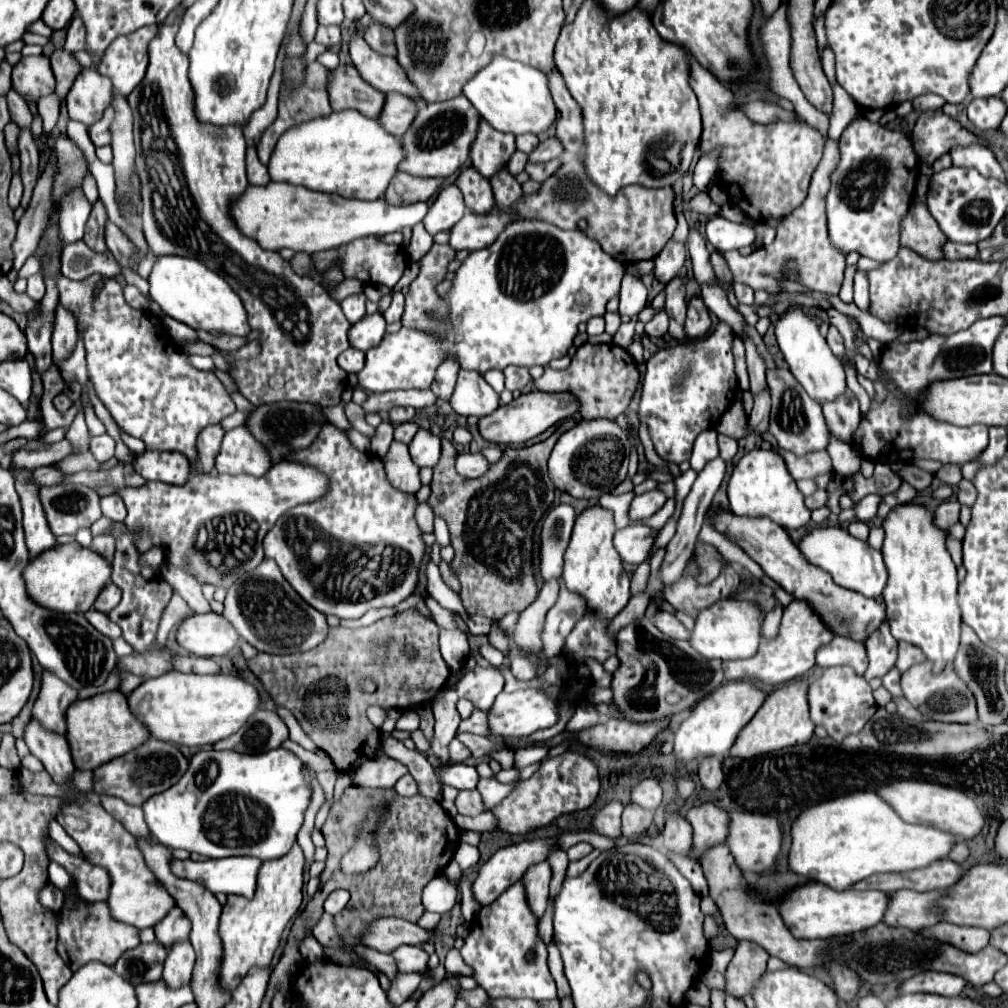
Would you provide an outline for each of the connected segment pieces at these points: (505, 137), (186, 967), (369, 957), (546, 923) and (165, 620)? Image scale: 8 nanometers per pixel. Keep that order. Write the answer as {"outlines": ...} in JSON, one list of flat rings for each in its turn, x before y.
{"outlines":[[[480,121,480,135,476,137,476,143,472,145,472,167,484,175,486,179,492,179,496,173,500,173,504,167,508,167,510,157,514,155,514,135,512,133,500,133,488,123]],[[176,941,168,951,162,977,170,987,180,987,192,979,192,967,194,967,192,943]],[[354,945,354,951,356,955,360,955,362,959,368,961,368,965,384,971,386,975,396,975,396,965,392,963,392,957,386,955,386,953,380,953,376,949,370,949,370,947,362,947,362,945]],[[550,897,550,905,546,909,544,921,540,921,540,925,538,925,538,935,544,941,544,945,550,945,550,941,552,941,552,897]],[[174,593,168,607,164,609,164,615,162,615,162,621,160,621,160,627,158,627,158,639,156,641,158,641,160,647,164,647,170,629,174,625,178,625,188,613,190,613,190,607,186,605,186,601]]]}

